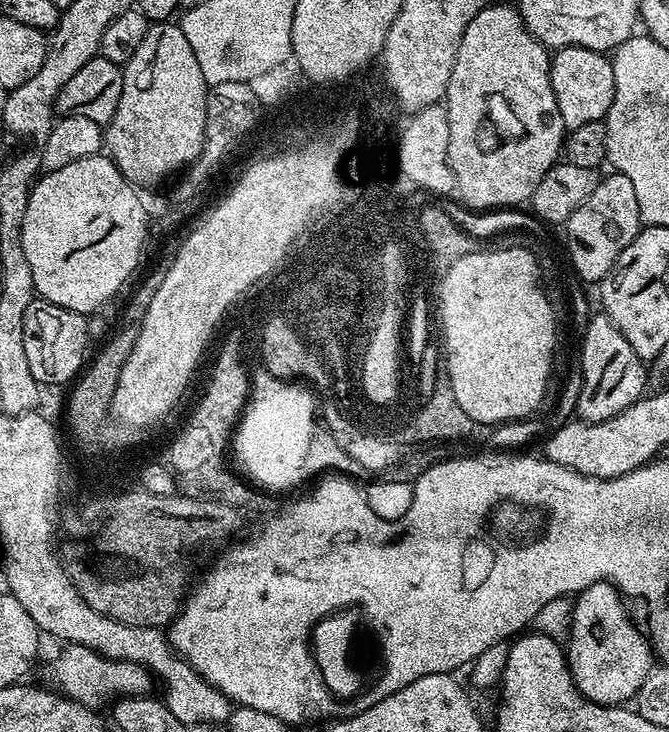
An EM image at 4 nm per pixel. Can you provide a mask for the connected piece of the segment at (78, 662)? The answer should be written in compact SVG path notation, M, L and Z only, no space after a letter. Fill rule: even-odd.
M69 644L56 656L52 664L52 680L55 691L62 696L77 700L88 708L103 709L103 704L117 698L146 696L153 691L154 677L148 669L129 660L108 660L102 654L81 644ZM108 700L108 701L107 701Z

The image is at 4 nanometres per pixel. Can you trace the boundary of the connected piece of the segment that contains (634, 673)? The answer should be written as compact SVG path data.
M592 584L586 590L575 593L572 625L566 641L566 659L577 690L596 704L627 705L652 673L652 645L630 619L625 601L613 584Z

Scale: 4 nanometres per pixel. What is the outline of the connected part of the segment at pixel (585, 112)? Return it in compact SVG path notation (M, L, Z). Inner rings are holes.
M561 48L551 57L554 98L565 129L586 126L586 122L603 120L614 102L614 66L603 52L585 48Z

